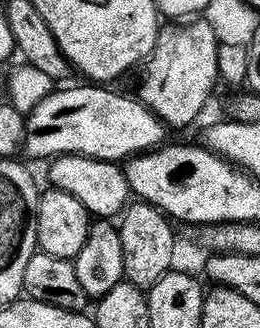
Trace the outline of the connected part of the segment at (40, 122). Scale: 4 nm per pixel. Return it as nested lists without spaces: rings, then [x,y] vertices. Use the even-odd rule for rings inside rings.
[[[81,83],[52,90],[27,114],[23,152],[43,161],[57,155],[76,154],[91,159],[127,161],[133,155],[154,151],[165,142],[166,125],[144,103],[111,91],[111,86]]]

